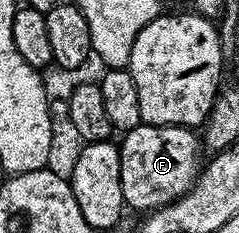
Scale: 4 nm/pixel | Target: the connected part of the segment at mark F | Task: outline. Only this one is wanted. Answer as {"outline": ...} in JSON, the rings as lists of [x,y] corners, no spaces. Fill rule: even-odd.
{"outline":[[[137,125],[120,138],[121,186],[123,199],[130,210],[152,211],[178,201],[197,182],[203,157],[197,154],[199,137],[183,125]]]}

